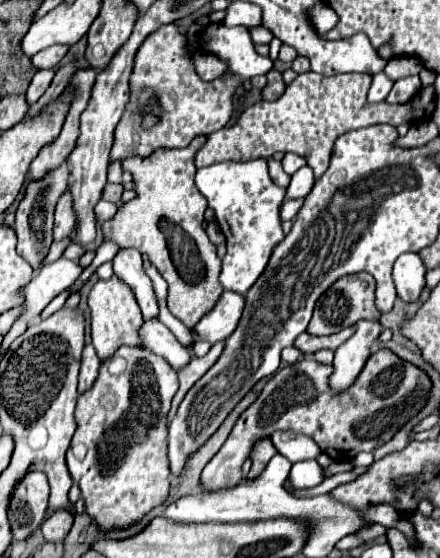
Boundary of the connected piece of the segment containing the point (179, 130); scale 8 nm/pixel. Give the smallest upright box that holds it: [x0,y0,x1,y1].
[110,24,244,162]

